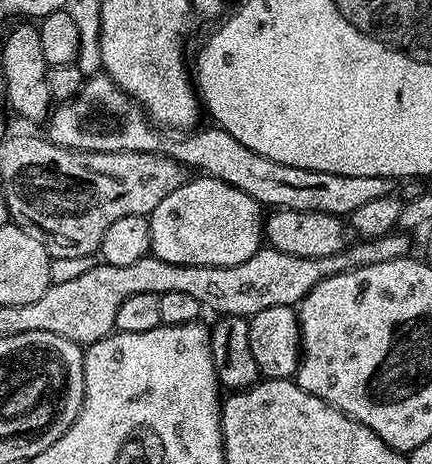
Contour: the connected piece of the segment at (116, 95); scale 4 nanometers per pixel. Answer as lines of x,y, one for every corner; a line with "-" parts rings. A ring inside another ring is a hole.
99,72
94,77
87,77
80,92
66,102
59,102
51,109
45,137
57,146
69,150
83,150
86,154
96,152
140,152
148,154
163,149
162,138
152,125
146,113
138,103
-
50,126
50,127
49,127
-
158,133
158,134
157,134

